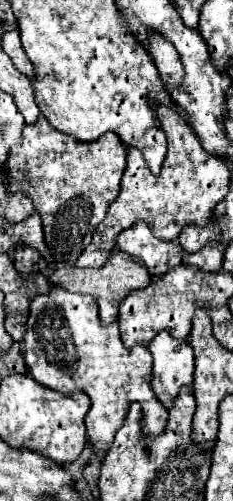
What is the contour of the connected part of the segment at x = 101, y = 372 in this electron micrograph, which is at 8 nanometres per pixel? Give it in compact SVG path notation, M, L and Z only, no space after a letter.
M51 285L51 291L45 295L37 295L29 299L29 319L27 319L27 333L23 337L23 357L25 365L31 373L31 377L45 385L51 387L59 393L73 393L73 391L85 391L91 399L91 409L85 417L87 425L87 435L91 443L99 451L107 451L115 431L121 427L127 407L131 401L139 401L143 409L143 431L147 435L159 435L165 429L167 421L167 409L157 401L155 393L151 393L151 353L145 345L133 345L131 349L125 349L119 333L119 325L101 325L99 321L99 307L91 299L91 295L79 295L71 293L59 285Z

